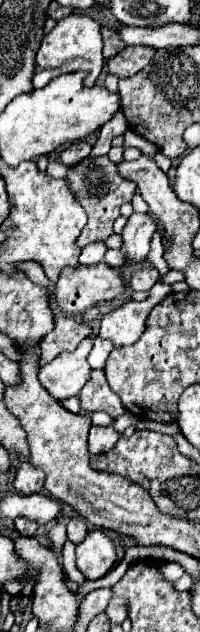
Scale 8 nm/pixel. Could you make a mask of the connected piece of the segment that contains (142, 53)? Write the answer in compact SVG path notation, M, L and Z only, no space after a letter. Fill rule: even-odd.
M125 47L111 59L107 59L107 71L117 75L119 79L137 75L155 55L155 49L151 47Z

